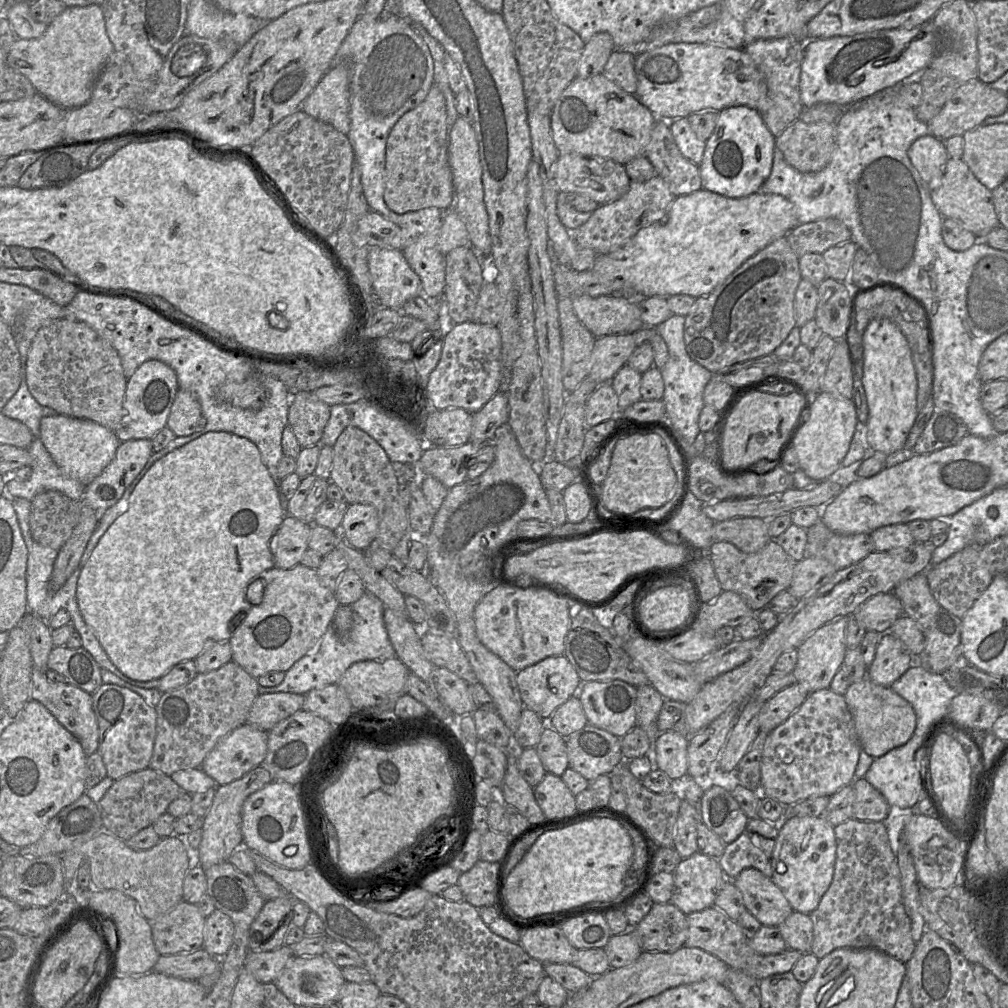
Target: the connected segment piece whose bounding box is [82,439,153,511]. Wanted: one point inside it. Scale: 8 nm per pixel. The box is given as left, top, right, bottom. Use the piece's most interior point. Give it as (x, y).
(105, 490)

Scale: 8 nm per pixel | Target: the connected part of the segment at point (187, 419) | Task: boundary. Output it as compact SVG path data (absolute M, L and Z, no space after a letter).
M178 389L172 403L167 427L175 436L189 436L197 431L198 419L202 416L197 398L184 389Z

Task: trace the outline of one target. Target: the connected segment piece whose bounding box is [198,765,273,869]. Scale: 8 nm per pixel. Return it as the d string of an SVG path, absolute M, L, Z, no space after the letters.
M259 765L243 777L216 787L212 805L203 817L202 840L198 847L200 865L205 869L214 864L228 861L232 853L243 846L242 807L246 798L273 781L270 772Z

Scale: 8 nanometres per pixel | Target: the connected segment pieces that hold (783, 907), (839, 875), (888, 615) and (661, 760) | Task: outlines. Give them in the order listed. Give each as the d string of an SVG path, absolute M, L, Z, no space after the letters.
M746 868L732 880L740 890L746 909L764 926L778 927L793 909L772 878Z
M851 818L834 827L837 851L833 880L817 908L811 912L813 941L811 953L821 959L839 948L876 948L902 963L907 963L916 947L901 894L900 871L890 848L888 822L860 821Z
M889 592L870 597L851 615L866 631L883 634L888 632L893 623L903 614L901 601L893 592Z
M675 730L659 733L650 753L654 767L664 771L671 780L678 780L687 773L687 746L690 736Z

